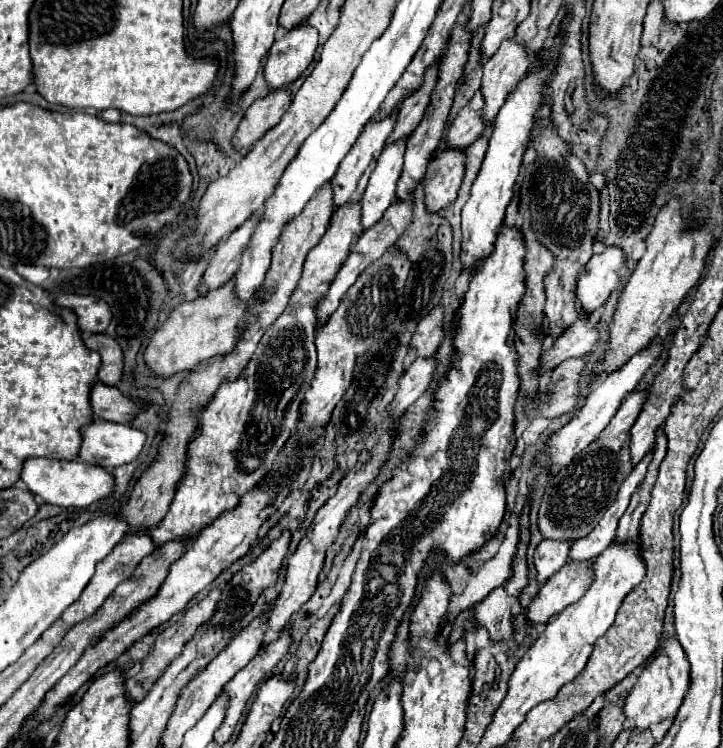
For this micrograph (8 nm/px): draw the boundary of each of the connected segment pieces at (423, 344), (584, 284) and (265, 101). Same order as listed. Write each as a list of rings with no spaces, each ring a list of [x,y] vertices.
[[[438,305],[438,307],[434,307],[430,311],[430,315],[426,315],[418,323],[410,345],[418,349],[420,357],[428,357],[428,355],[434,355],[438,351],[444,337],[446,337],[446,331],[444,331],[444,307]]]
[[[604,247],[602,253],[592,255],[582,275],[578,277],[576,297],[586,311],[602,307],[610,293],[620,287],[620,271],[626,269],[628,255],[620,247]]]
[[[290,87],[276,89],[262,99],[256,99],[248,107],[248,111],[232,139],[236,149],[250,149],[268,129],[278,125],[278,121],[290,107],[290,101],[292,101]]]

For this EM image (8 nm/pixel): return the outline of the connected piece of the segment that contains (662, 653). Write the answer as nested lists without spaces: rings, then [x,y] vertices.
[[[676,639],[662,641],[658,655],[640,673],[634,689],[626,697],[624,715],[628,721],[632,721],[634,729],[646,731],[650,725],[674,719],[676,711],[680,709],[680,703],[684,701],[684,695],[688,695],[688,659]]]

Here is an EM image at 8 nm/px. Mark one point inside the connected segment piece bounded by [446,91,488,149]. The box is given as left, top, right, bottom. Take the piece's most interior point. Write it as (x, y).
(469, 125)

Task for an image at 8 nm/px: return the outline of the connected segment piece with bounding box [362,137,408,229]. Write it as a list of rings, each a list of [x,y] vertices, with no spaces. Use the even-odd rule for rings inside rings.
[[[408,137],[388,143],[378,159],[376,169],[370,175],[368,187],[362,195],[362,227],[368,229],[382,219],[384,211],[396,199],[396,183],[404,165]]]

